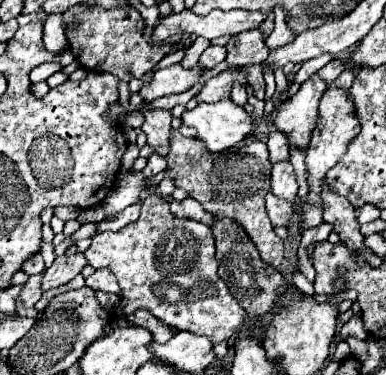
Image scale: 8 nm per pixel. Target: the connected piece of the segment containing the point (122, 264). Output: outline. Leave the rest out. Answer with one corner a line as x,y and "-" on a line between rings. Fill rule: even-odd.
150,193
142,203
138,221
120,231
94,235
84,257
94,269
106,267
116,275
124,293
124,315
136,309
148,309
154,317
174,325
178,331
206,335
212,343
228,343
232,337
240,339
242,333
250,337
260,325
260,317
248,317
232,297
228,285
216,273
218,261
214,253
214,237
208,225
174,217
168,201

